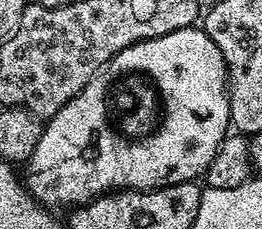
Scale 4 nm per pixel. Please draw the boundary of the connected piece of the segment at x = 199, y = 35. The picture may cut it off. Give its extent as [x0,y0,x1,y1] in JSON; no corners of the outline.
[25,27,231,211]

